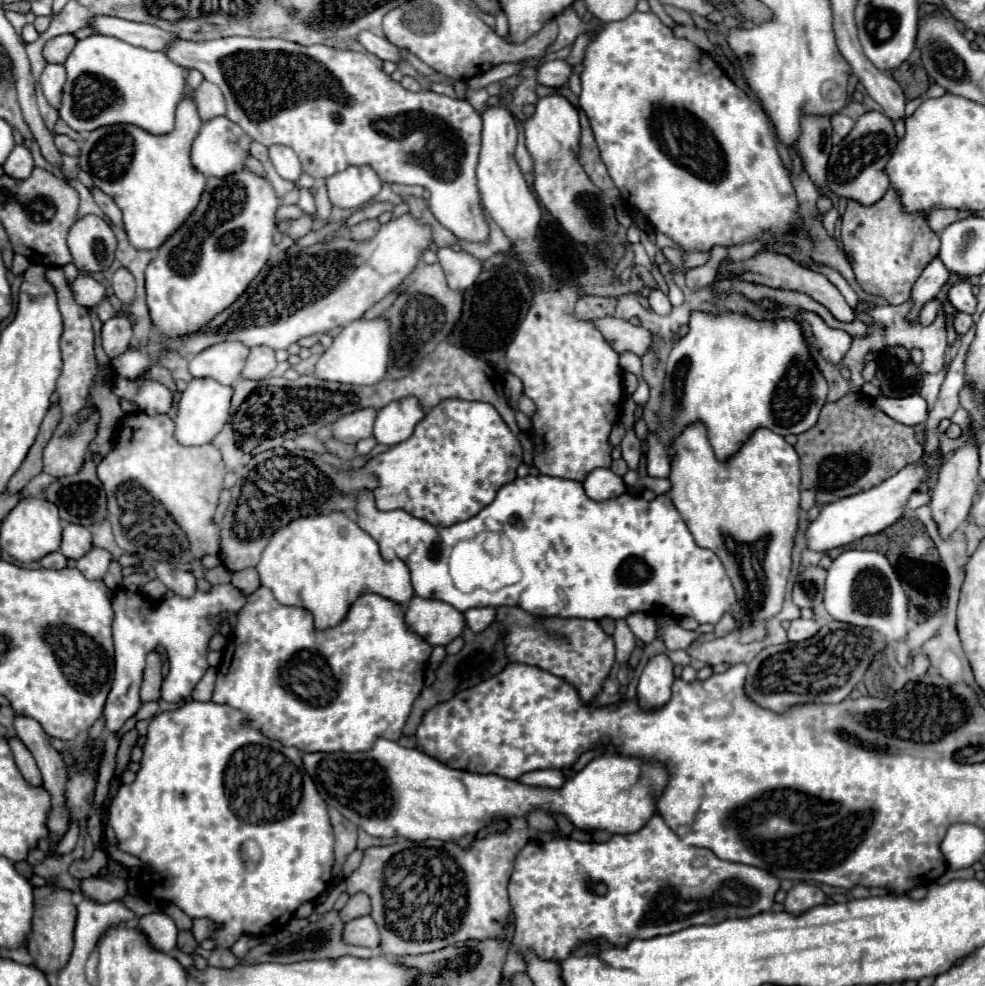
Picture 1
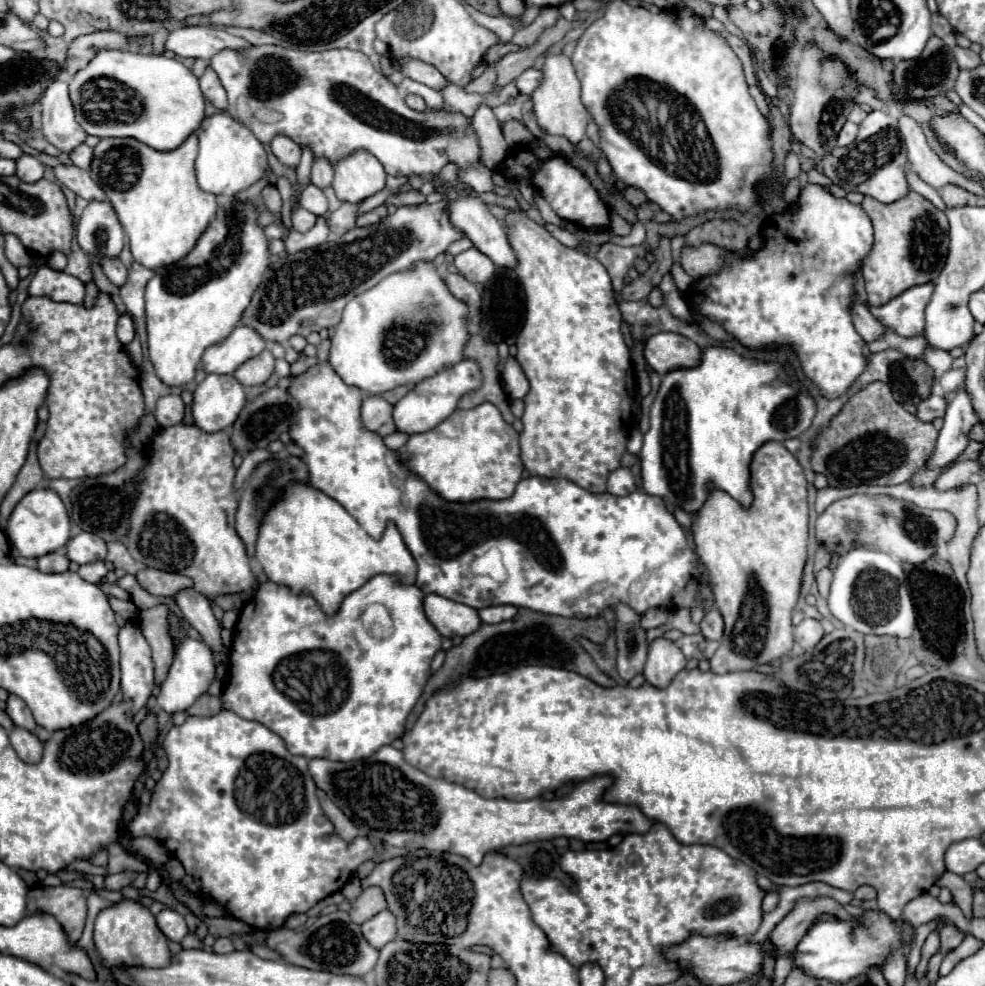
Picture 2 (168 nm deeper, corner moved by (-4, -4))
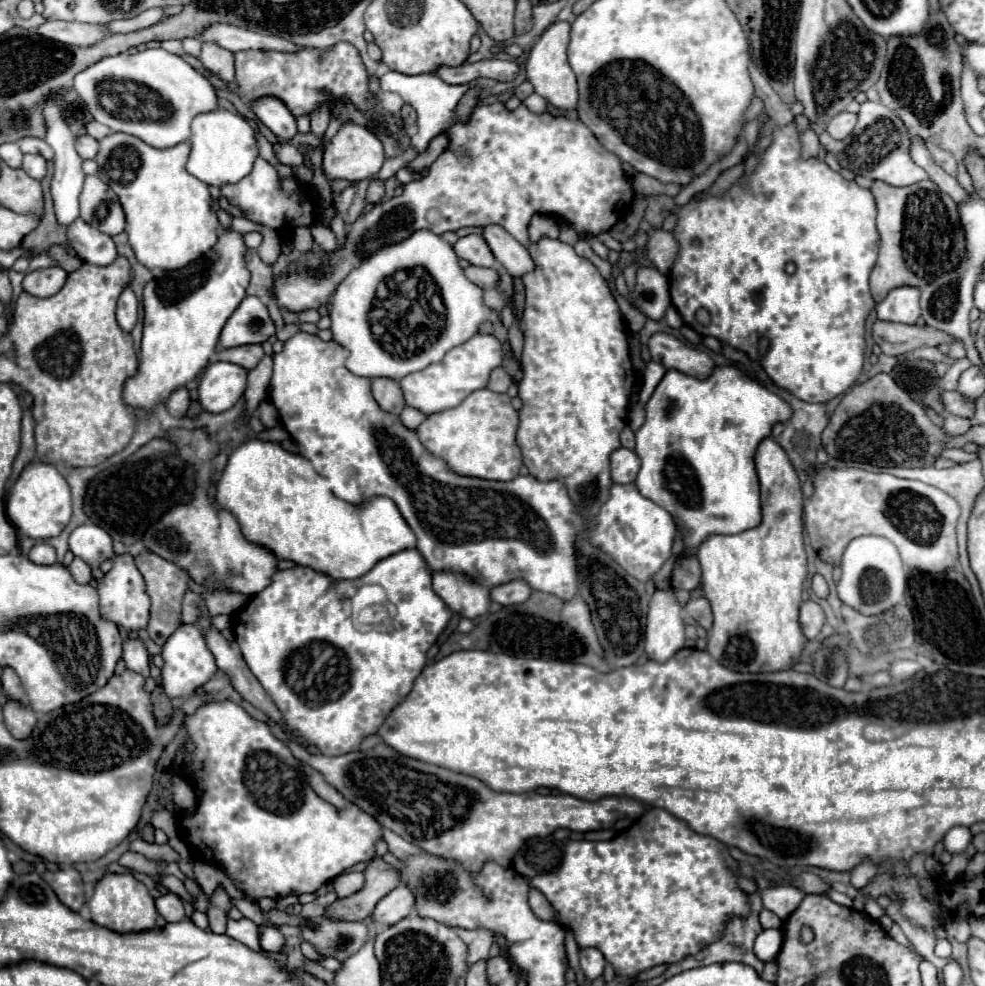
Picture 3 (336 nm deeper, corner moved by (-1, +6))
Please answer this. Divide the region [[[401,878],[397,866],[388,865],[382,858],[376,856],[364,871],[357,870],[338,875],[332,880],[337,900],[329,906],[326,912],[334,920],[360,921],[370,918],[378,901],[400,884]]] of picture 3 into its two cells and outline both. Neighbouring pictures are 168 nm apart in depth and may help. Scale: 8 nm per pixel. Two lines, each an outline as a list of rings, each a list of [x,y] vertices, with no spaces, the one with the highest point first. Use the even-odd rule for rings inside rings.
[[[376,856],[364,869],[365,882],[360,891],[338,899],[326,912],[334,920],[360,921],[370,918],[378,901],[400,884],[401,878],[397,866],[388,865]]]
[[[357,870],[338,875],[335,880],[332,880],[332,885],[335,893],[337,893],[337,898],[343,899],[360,891],[364,882],[364,872]]]

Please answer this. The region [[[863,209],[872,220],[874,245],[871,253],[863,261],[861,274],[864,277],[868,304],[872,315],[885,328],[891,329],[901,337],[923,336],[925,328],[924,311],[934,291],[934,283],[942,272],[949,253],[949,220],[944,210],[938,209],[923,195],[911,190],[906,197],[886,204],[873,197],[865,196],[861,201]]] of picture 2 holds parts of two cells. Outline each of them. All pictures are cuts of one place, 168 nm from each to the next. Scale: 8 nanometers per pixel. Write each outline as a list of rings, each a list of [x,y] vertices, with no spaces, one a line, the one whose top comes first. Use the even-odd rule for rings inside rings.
[[[914,190],[894,203],[886,204],[865,196],[861,204],[872,220],[875,238],[871,253],[863,261],[861,268],[868,304],[872,307],[880,307],[915,285],[934,284],[946,264],[949,253],[949,220],[944,210],[938,209],[931,201]]]
[[[933,283],[915,285],[880,307],[870,307],[870,311],[885,328],[903,338],[923,336],[924,311],[933,291]]]

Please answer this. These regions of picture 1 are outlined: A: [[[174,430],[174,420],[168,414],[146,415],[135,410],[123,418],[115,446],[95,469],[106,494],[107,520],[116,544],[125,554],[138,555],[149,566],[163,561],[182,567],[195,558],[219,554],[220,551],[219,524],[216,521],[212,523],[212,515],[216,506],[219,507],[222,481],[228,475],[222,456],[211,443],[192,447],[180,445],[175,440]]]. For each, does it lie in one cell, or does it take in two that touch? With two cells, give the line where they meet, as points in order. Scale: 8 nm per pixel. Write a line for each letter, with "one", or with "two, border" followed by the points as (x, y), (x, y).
A: one

